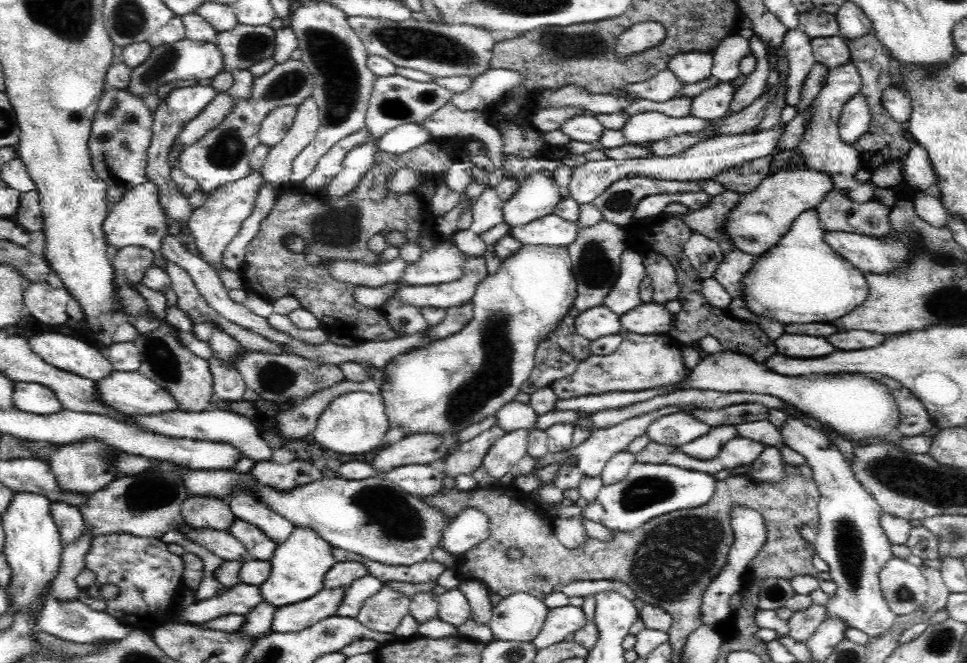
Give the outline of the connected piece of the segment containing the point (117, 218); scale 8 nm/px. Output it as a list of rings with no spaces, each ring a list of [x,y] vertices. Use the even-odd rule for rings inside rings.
[[[146,180],[126,192],[120,202],[110,206],[103,222],[103,231],[106,233],[108,248],[112,253],[128,246],[140,246],[150,250],[159,263],[164,258],[162,239],[168,234],[168,227],[167,214],[159,201],[159,188],[151,180]]]

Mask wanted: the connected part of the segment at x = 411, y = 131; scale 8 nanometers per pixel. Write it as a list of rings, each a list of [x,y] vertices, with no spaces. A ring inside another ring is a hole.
[[[406,123],[389,130],[379,140],[379,148],[397,155],[408,152],[422,143],[437,142],[438,140],[423,125]]]

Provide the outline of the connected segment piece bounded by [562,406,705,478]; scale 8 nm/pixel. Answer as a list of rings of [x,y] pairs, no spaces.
[[[664,406],[660,408],[660,410],[654,410],[654,412],[642,414],[642,416],[636,416],[636,418],[628,419],[627,421],[621,422],[616,426],[607,429],[596,429],[580,446],[577,446],[574,450],[570,449],[570,452],[562,452],[562,456],[570,456],[570,454],[573,454],[577,458],[577,467],[580,469],[580,471],[582,471],[582,474],[584,476],[590,478],[598,478],[602,474],[604,465],[610,460],[610,458],[612,458],[612,456],[614,456],[614,454],[616,454],[617,452],[627,450],[628,444],[632,442],[632,439],[636,438],[636,436],[640,436],[640,434],[644,434],[648,430],[648,427],[650,426],[651,422],[654,422],[654,420],[657,420],[662,416],[666,416],[677,412],[688,413],[692,412],[694,409],[705,409],[705,408],[695,408],[695,406],[688,406],[688,408],[684,408],[684,406]]]

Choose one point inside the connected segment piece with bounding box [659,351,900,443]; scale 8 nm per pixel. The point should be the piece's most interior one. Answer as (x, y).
(856, 407)

